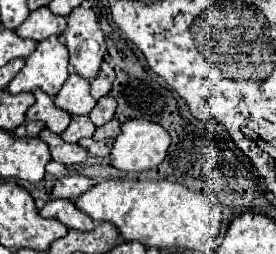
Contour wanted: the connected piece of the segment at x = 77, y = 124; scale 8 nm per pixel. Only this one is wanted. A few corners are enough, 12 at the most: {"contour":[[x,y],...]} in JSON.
{"contour":[[71,116],[61,134],[65,142],[91,138],[95,126],[87,116]]}

